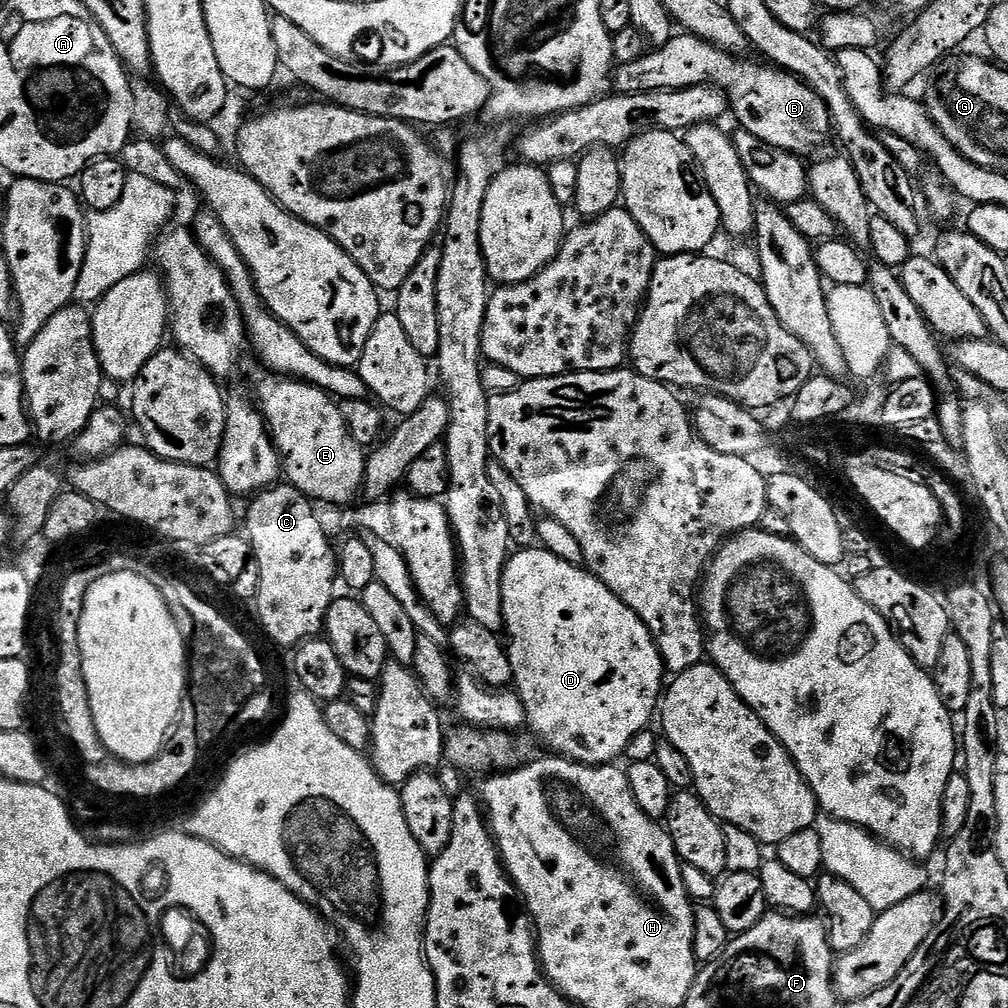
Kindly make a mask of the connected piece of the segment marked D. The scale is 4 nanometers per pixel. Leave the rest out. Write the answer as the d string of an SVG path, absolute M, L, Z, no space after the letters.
M543 546L525 548L509 555L508 563L504 565L503 585L504 621L507 635L512 635L512 641L507 641L506 644L509 662L513 666L515 681L518 684L520 682L518 695L526 705L527 721L540 735L541 742L548 747L545 749L551 750L557 756L566 756L569 760L577 760L579 764L595 766L619 761L619 756L623 757L627 753L632 739L651 725L648 723L654 720L657 715L658 705L661 703L662 693L666 688L664 658L660 655L660 645L656 644L652 632L642 622L642 618L638 618L638 614L634 614L634 610L630 610L630 606L626 606L626 602L622 602L622 598L614 595L598 577L592 575L587 567L564 561Z

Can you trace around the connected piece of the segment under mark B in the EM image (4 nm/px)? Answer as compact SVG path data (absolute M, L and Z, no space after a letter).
M676 34L670 42L666 42L661 48L652 48L651 50L645 51L642 58L638 58L634 62L629 64L621 64L613 71L612 78L610 81L611 87L620 94L631 94L633 92L669 92L670 90L678 90L679 88L694 88L697 86L708 86L712 85L721 90L726 90L727 99L730 101L730 112L736 115L736 120L740 123L739 127L745 132L754 134L754 138L758 138L762 142L766 142L770 146L774 146L778 150L786 150L787 152L793 153L801 158L807 157L808 148L816 148L819 144L824 144L828 140L828 135L831 137L834 132L834 125L832 121L831 112L828 109L827 102L818 95L811 88L809 84L805 84L796 75L789 75L781 68L775 66L769 66L767 63L760 62L762 64L755 64L752 60L744 60L748 58L741 58L739 55L733 55L731 52L726 52L720 48L716 48L708 41L700 40L696 36L689 34Z

